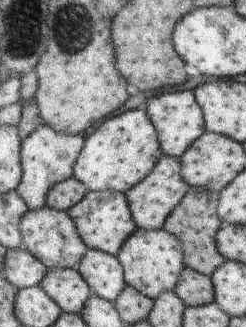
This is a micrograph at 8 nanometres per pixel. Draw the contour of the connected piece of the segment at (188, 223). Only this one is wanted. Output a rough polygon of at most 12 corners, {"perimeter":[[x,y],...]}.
{"perimeter":[[191,186],[165,228],[186,265],[213,276],[226,262],[221,192]]}

